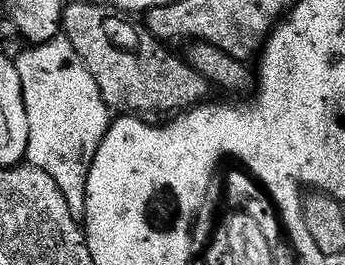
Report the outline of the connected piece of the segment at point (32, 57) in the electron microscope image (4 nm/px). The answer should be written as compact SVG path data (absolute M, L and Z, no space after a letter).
M65 36L48 40L42 46L31 45L23 49L16 59L16 65L24 92L24 108L28 112L28 148L25 161L31 166L48 172L48 176L56 180L60 192L64 192L68 212L72 212L74 218L85 219L88 172L111 124L112 111L106 105L104 96L100 96L100 88L96 80L92 80L92 72L88 72L88 68L80 61L78 53L74 51Z

